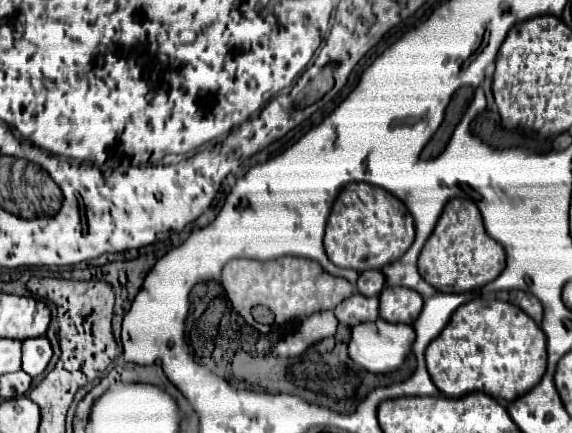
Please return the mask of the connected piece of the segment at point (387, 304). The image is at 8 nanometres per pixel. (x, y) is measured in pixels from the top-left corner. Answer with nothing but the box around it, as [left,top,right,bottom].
[380,286,422,324]

